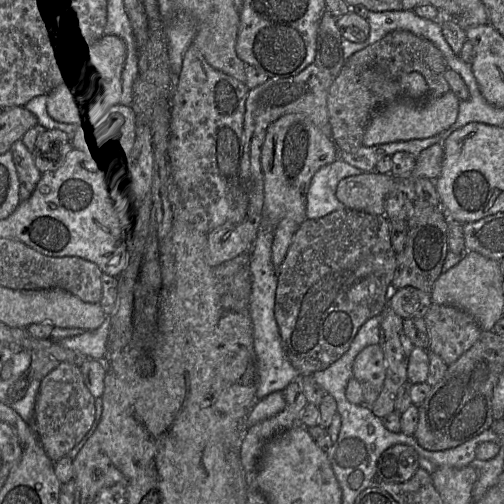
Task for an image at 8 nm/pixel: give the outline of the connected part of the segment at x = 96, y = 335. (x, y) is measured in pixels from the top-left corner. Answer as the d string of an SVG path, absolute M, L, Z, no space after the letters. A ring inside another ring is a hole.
M110 318L106 319L100 327L89 330L82 335L56 337L53 340L59 342L64 347L74 351L79 351L87 358L104 360L107 354L107 342L110 330Z

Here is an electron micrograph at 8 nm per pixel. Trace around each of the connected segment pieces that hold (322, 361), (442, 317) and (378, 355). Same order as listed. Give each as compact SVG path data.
M343 209L319 219L306 219L299 226L277 270L274 314L288 357L300 376L328 368L349 349L361 326L383 312L393 291L391 282L395 268L396 252L385 215Z
M432 303L424 316L429 336L427 351L440 356L446 365L457 361L479 338L482 330L475 319L462 309L452 305L439 305Z
M379 344L365 347L353 363L353 377L360 383L364 405L371 407L378 398L385 380L384 355Z

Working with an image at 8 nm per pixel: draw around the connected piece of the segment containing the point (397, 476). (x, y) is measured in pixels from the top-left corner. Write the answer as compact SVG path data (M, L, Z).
M397 444L386 449L378 458L376 479L404 483L414 476L419 467L416 450L408 445Z

